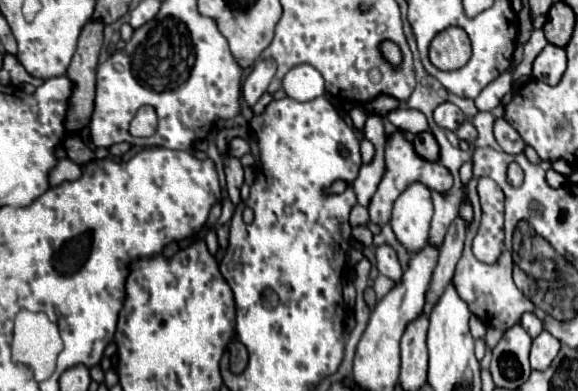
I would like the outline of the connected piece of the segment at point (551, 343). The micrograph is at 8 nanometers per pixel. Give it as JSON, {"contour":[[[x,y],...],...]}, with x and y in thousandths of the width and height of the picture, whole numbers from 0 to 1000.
{"contour":[[[936,849],[922,870],[919,941],[922,946],[943,946],[943,941],[950,941],[950,931],[960,921],[967,890],[971,890],[971,875],[964,864],[957,864],[950,849]]]}

